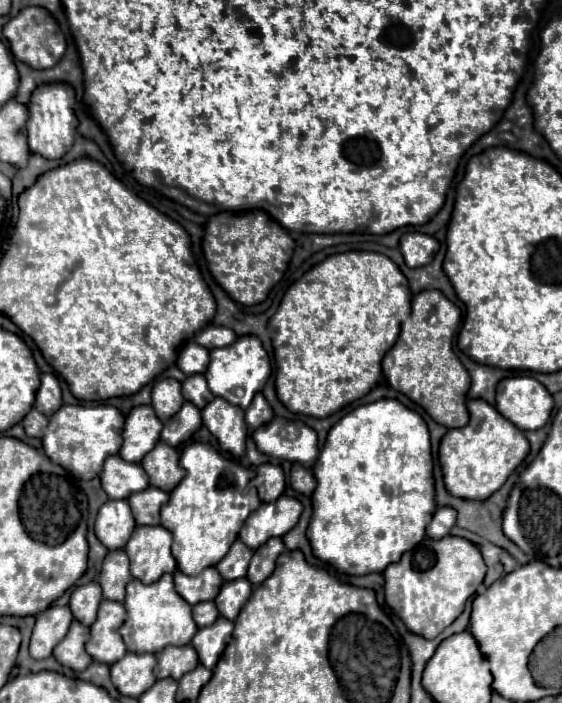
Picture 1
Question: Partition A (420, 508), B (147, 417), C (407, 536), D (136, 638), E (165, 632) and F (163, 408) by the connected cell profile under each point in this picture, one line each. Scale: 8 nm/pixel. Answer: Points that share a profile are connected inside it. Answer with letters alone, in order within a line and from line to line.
A C
B
D E
F

